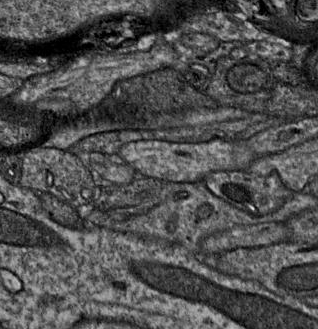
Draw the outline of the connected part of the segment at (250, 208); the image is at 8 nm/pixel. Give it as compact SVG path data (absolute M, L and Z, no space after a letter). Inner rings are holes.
M247 170L215 171L206 175L203 181L215 196L254 216L264 216L276 211L293 195L277 174L260 176Z

